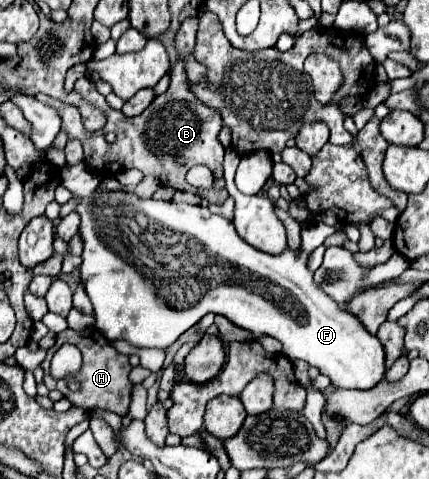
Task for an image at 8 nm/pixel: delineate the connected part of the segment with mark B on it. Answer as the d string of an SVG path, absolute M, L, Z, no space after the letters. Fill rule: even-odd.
M197 16L187 17L181 22L181 26L175 34L175 48L179 52L179 60L169 70L169 78L171 78L169 88L167 88L167 92L159 94L139 116L127 118L127 116L123 116L123 112L113 110L105 102L105 96L101 96L97 92L95 82L87 80L85 76L75 82L75 92L79 92L89 104L95 104L95 108L103 110L103 114L107 116L107 124L99 132L87 132L83 128L83 118L79 116L79 108L75 108L71 104L63 104L63 102L53 100L53 98L43 100L43 94L37 94L35 98L59 112L61 130L67 132L69 140L77 138L83 144L85 164L89 170L95 170L99 176L105 176L105 174L109 176L109 174L115 174L119 170L137 168L143 174L155 176L163 186L171 186L175 190L195 192L191 186L187 186L185 174L191 166L205 164L215 174L215 186L213 186L213 190L205 192L205 198L211 204L221 206L229 196L225 190L225 180L223 180L225 148L217 138L221 128L223 128L223 120L221 120L219 112L215 112L215 108L207 108L207 104L199 102L199 98L193 96L193 92L189 88L187 74L185 74L185 56L193 54L193 50L195 50L197 31Z

